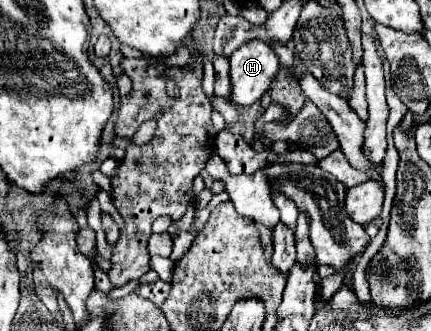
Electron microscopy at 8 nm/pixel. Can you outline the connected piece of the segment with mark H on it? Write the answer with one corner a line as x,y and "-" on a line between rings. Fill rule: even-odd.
258,38
248,40
228,60
232,80
230,100
240,106
250,106
260,100
280,70
274,50

